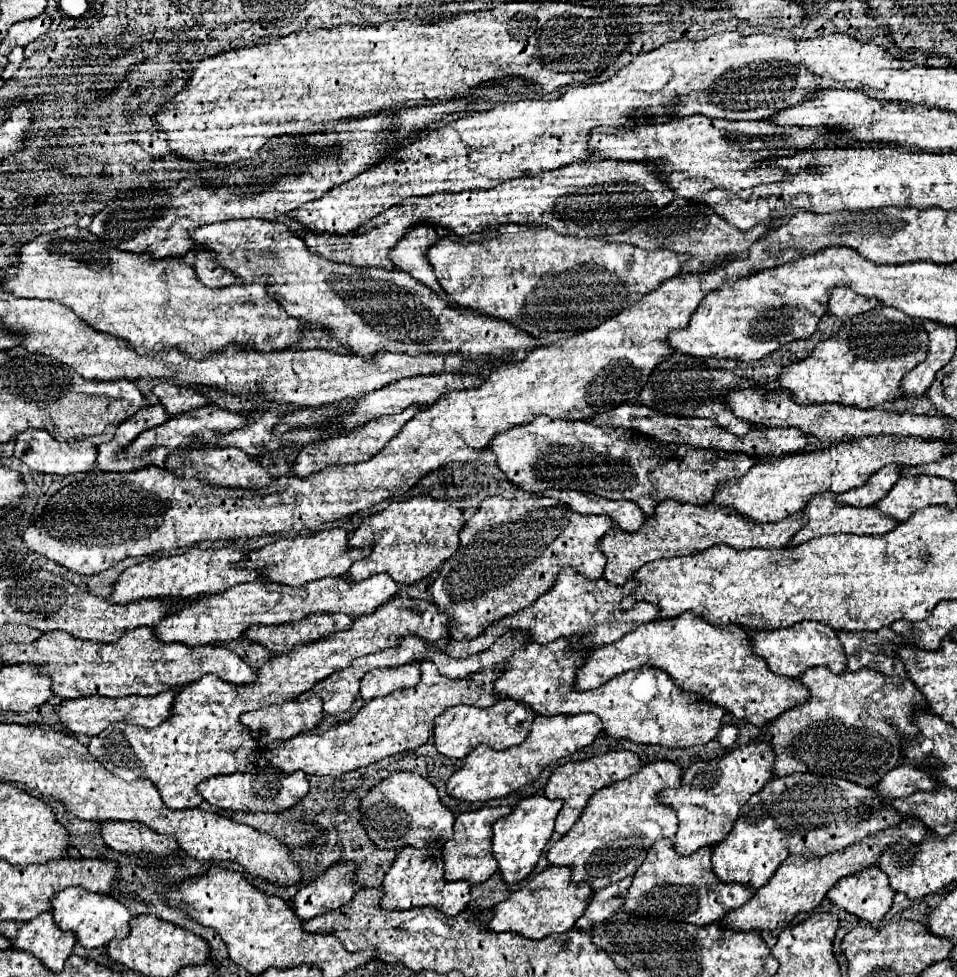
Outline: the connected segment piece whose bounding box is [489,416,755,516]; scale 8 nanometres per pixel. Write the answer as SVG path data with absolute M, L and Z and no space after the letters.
M539 416L535 424L521 424L513 426L503 434L497 434L489 442L489 450L497 458L497 466L507 476L507 480L525 492L541 494L549 488L557 490L579 490L587 494L599 494L601 498L609 500L631 500L635 502L647 516L655 514L655 508L671 498L675 502L691 502L697 506L705 506L713 500L715 492L727 484L727 480L739 480L745 472L755 464L753 458L743 454L729 454L729 452L715 452L715 450L695 450L691 446L669 446L675 448L675 458L667 460L661 452L667 448L653 446L643 436L633 434L631 430L623 428L599 428L593 426L589 420L551 420L547 416Z

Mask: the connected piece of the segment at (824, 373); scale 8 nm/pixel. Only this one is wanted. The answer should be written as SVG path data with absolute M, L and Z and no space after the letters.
M875 308L849 318L835 336L819 342L805 360L785 366L777 382L797 404L835 402L855 408L873 408L901 396L899 382L925 358L925 342L927 332L919 320L895 308Z

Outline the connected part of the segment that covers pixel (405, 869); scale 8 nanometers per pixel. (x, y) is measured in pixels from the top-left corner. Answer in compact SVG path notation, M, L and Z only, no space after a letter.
M407 846L397 854L391 870L383 880L383 892L385 896L381 898L381 908L385 910L409 910L417 906L433 906L449 916L455 916L469 904L469 884L445 882L441 856L433 856L431 852L413 846Z

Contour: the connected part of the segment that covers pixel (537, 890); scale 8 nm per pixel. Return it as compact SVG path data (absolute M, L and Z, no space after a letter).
M547 866L521 890L513 892L507 900L493 906L493 916L487 928L493 932L515 932L531 940L539 940L555 932L567 932L585 912L591 894L593 892L587 888L587 884L571 882L571 870L567 866Z

